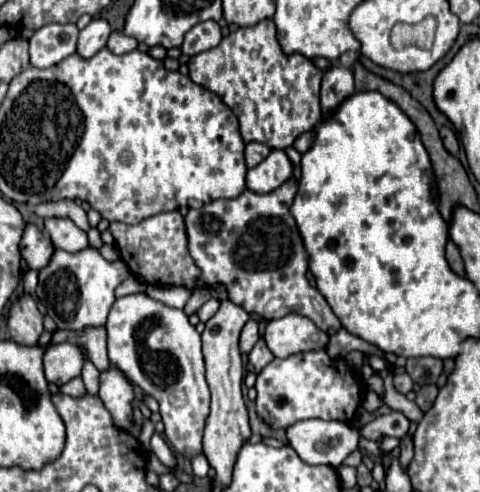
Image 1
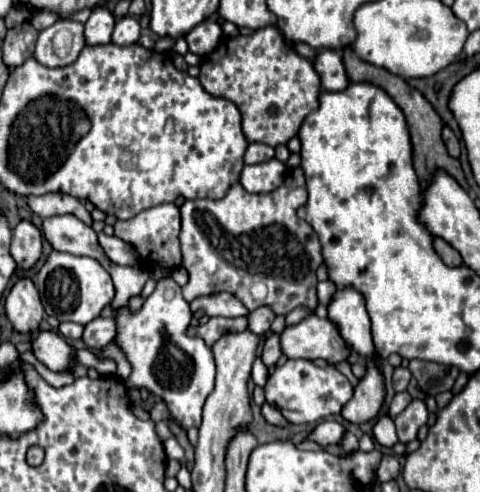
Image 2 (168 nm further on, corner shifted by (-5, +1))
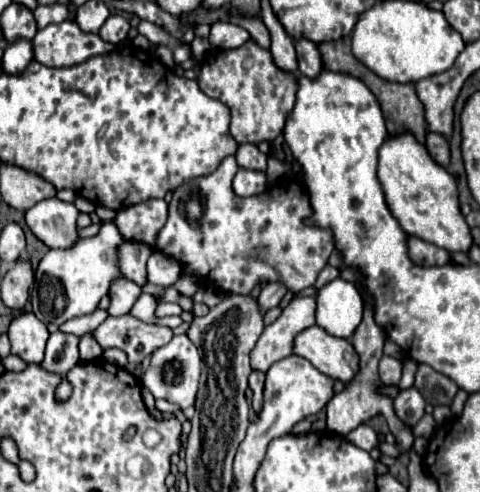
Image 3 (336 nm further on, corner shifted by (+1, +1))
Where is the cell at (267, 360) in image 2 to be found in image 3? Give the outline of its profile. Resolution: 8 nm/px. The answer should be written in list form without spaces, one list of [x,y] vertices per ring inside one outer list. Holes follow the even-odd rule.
[[[295,296],[281,312],[281,316],[265,326],[261,338],[251,350],[251,368],[267,372],[275,362],[293,354],[295,336],[315,326],[315,298]]]

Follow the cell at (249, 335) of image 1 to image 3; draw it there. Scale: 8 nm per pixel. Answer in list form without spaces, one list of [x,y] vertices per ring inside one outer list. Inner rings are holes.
[[[269,282],[261,294],[259,294],[259,304],[261,304],[261,312],[267,312],[269,308],[277,306],[281,302],[281,298],[285,296],[287,288],[283,282]]]

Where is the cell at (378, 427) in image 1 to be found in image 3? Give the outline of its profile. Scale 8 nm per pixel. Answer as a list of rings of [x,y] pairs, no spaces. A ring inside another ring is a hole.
[[[415,386],[403,390],[401,396],[397,396],[397,400],[395,400],[397,416],[409,426],[415,426],[419,422],[419,418],[425,414],[423,408],[425,408],[425,400],[421,398],[421,394]]]

